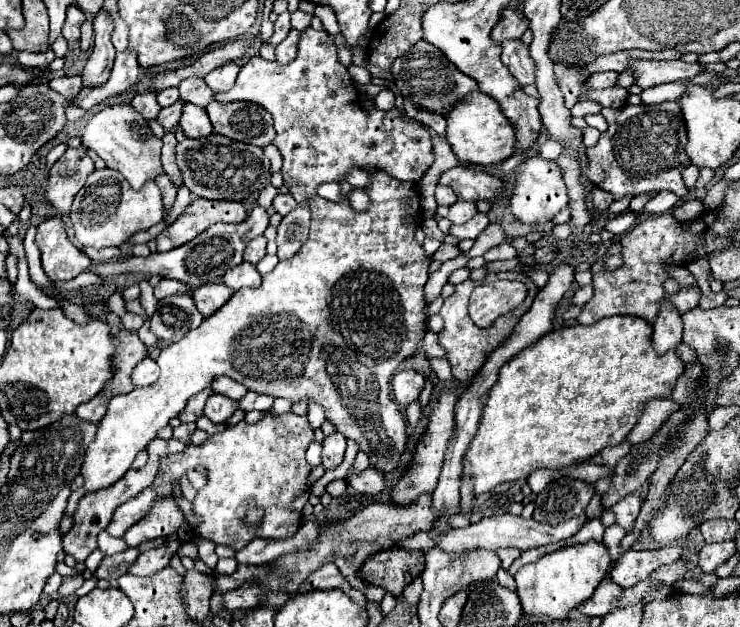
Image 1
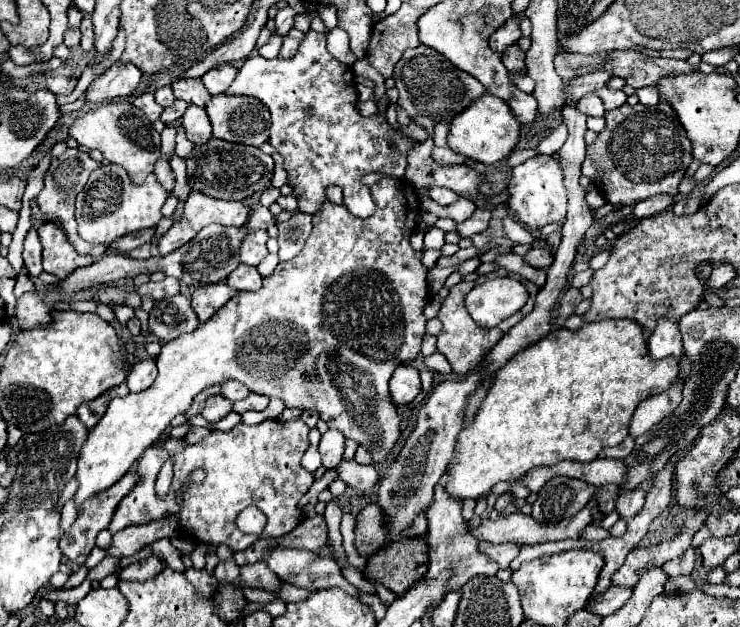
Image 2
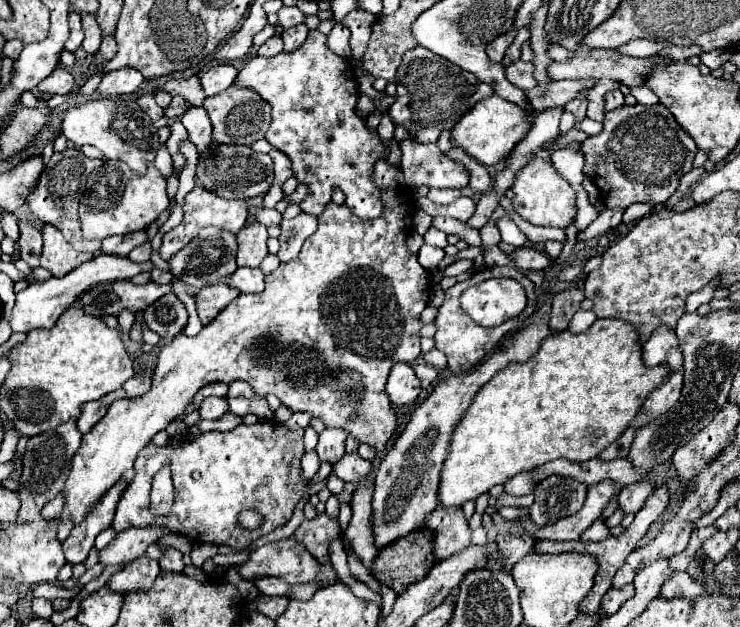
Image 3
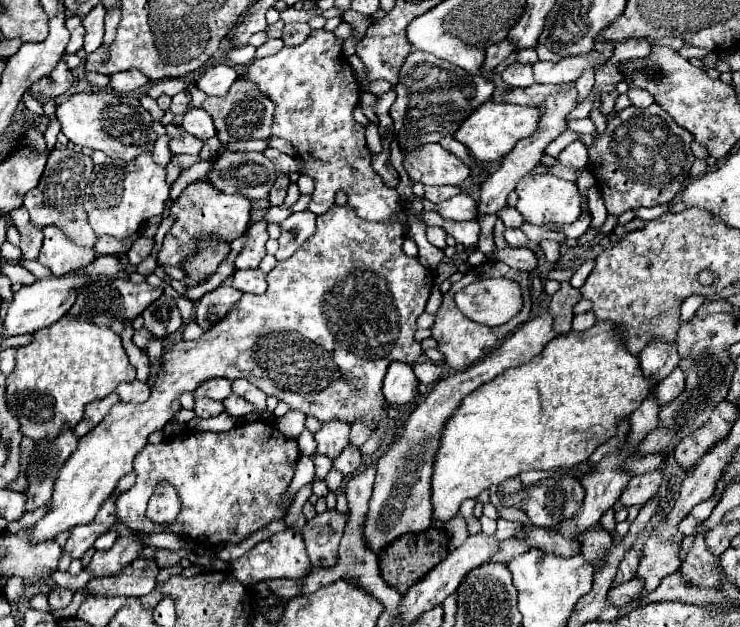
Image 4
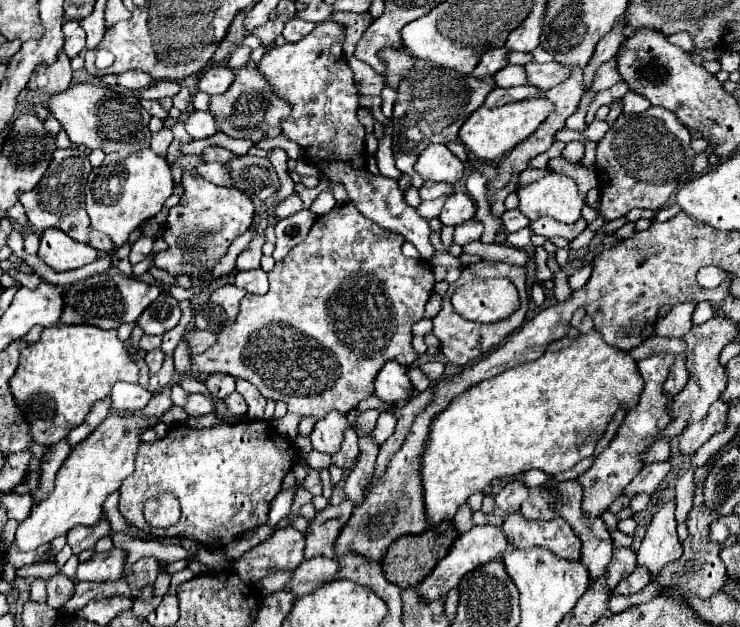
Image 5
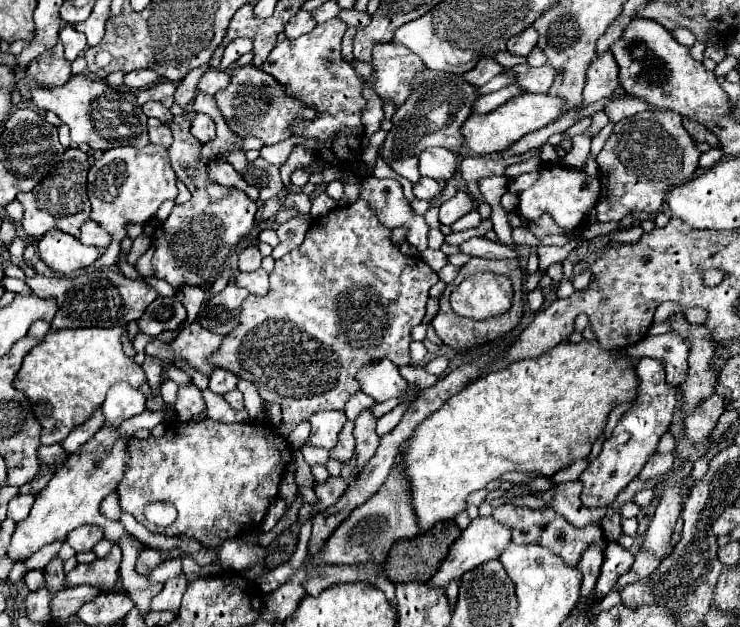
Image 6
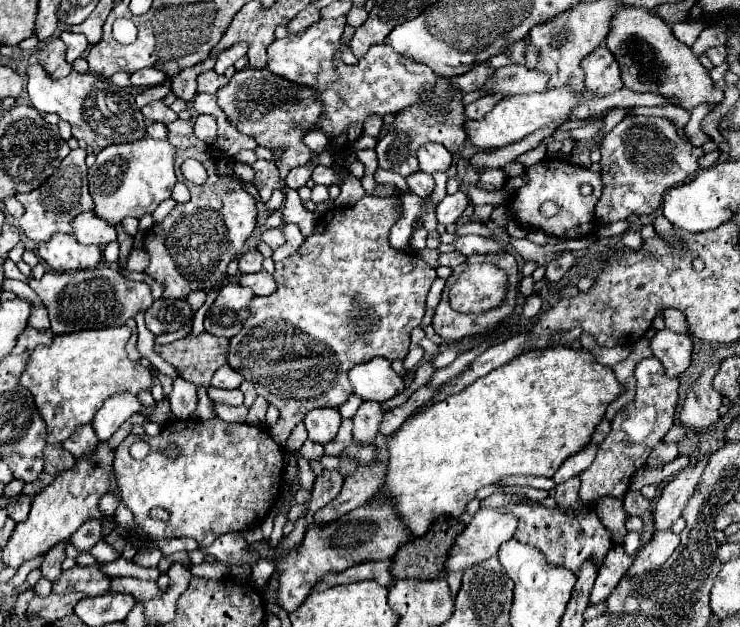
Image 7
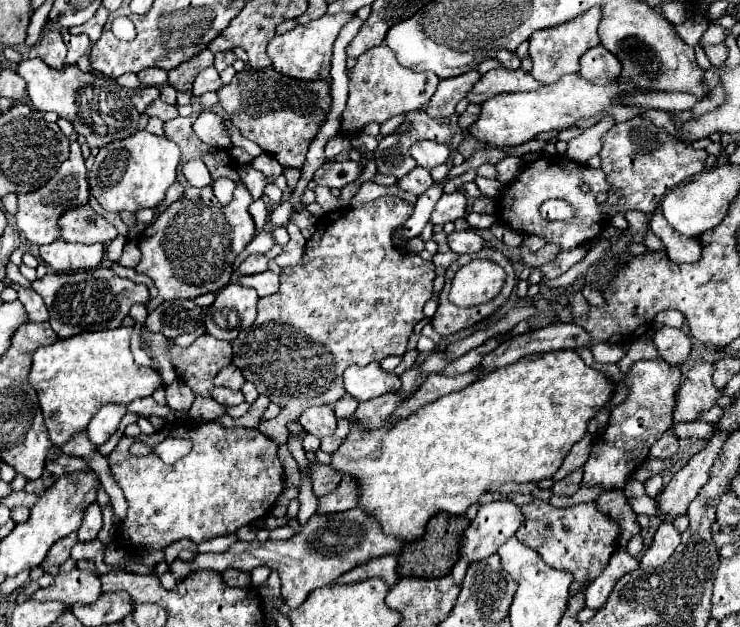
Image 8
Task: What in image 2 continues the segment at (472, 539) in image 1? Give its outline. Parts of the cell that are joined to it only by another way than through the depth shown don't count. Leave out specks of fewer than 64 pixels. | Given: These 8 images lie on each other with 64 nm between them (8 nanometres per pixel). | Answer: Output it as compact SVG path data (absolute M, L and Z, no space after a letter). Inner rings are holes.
M594 494L592 500L572 518L564 518L558 524L542 524L534 522L532 516L514 512L508 516L500 516L498 520L484 520L476 530L472 530L474 536L484 538L488 542L518 542L518 544L540 544L540 542L550 542L550 540L566 540L566 538L580 538L580 532L592 522L592 512L598 508L598 496Z

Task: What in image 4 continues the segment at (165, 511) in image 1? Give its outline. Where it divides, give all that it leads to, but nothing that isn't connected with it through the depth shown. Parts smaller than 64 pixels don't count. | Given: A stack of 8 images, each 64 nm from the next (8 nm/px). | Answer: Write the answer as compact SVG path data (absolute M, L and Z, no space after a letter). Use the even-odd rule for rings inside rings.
M118 538L116 544L106 552L96 552L88 564L88 572L92 572L96 578L106 578L122 572L134 558L138 558L138 550L142 548L142 542L136 538Z

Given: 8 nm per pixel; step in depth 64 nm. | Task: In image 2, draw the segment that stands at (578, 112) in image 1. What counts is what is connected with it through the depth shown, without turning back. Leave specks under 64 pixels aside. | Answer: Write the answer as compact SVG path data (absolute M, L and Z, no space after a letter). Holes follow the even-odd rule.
M594 92L582 96L578 100L578 108L584 110L586 116L596 116L596 118L603 117L606 111L602 100ZM590 110L592 110L592 114L590 114Z

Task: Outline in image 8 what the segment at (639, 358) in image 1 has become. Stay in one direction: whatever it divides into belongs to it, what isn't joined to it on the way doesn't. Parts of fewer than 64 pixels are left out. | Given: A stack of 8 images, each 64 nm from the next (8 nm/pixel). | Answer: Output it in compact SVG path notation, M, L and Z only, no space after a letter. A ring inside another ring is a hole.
M574 350L522 356L518 362L486 374L474 386L446 394L398 422L384 420L380 428L366 430L358 420L352 420L350 434L332 454L330 466L358 484L358 506L378 520L384 534L414 542L424 534L424 526L434 514L464 514L492 484L552 478L570 448L586 434L588 420L612 398L612 392L612 382L586 366Z

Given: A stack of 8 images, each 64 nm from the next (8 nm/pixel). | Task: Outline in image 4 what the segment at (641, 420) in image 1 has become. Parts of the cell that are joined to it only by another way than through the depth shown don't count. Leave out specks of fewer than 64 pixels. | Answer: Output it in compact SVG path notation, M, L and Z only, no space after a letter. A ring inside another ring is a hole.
M674 368L670 376L666 376L658 388L656 388L656 396L658 396L658 402L664 406L666 402L674 400L678 394L682 394L684 390L684 384L686 384L686 372L682 368Z

